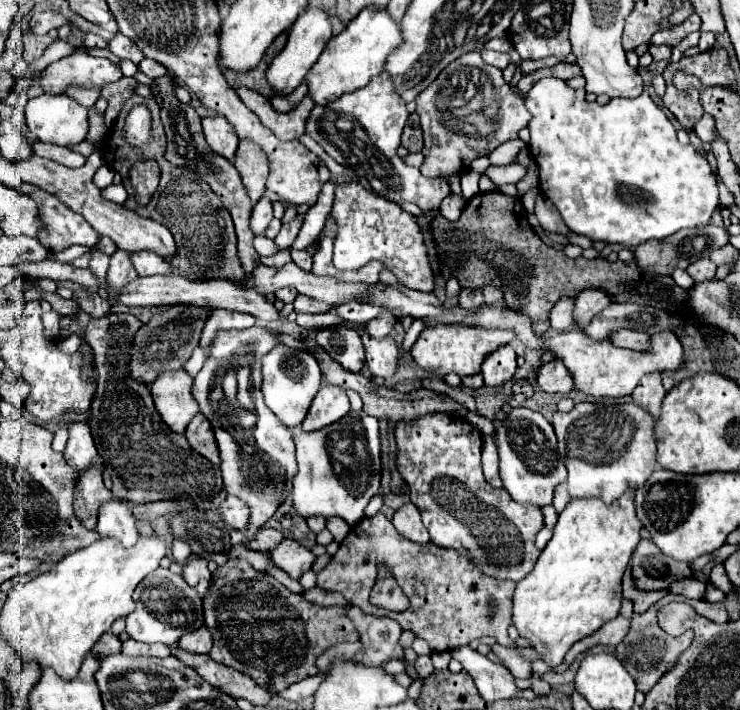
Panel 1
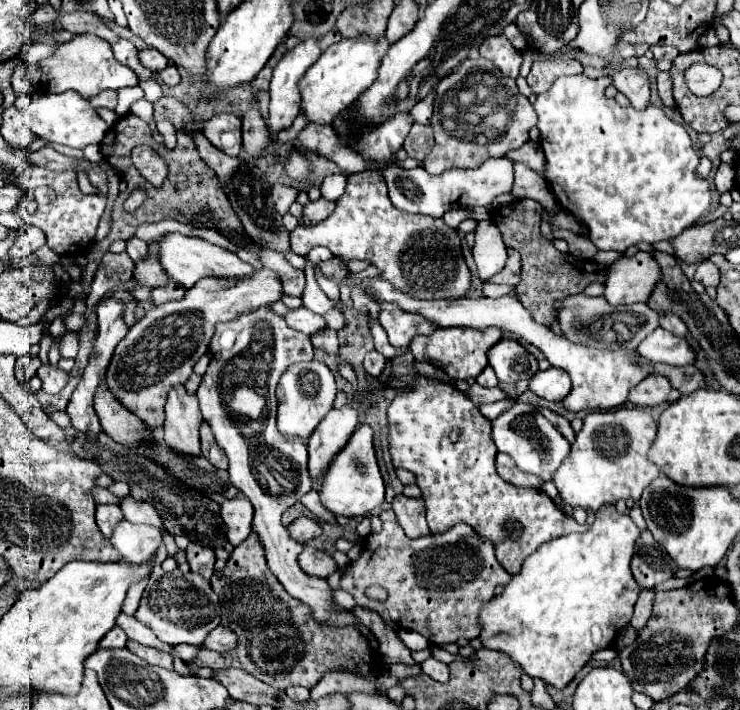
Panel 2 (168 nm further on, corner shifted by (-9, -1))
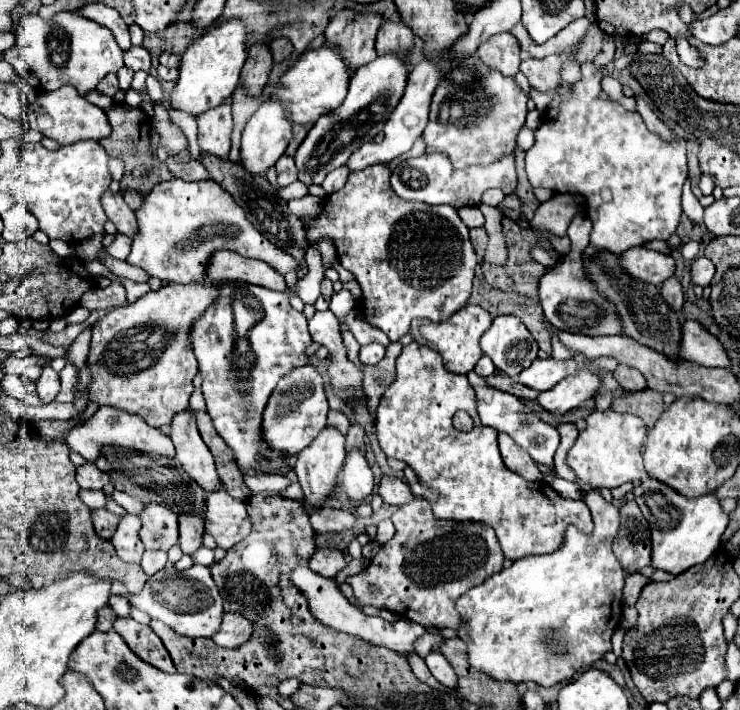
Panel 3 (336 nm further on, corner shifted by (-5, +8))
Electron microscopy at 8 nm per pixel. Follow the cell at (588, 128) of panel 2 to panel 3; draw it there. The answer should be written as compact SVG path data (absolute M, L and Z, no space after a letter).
M583 62L581 66L581 82L573 84L571 86L571 92L569 94L563 94L561 90L555 90L551 96L553 96L553 104L549 108L549 112L545 114L545 120L543 124L535 130L535 144L527 150L527 156L525 156L525 162L527 162L527 176L529 176L529 182L533 188L537 186L543 186L543 188L551 188L559 194L581 194L585 198L585 206L587 206L587 216L591 218L593 222L593 232L591 232L591 244L597 246L597 248L607 248L615 254L623 254L635 246L645 246L645 242L651 242L651 240L667 240L679 226L679 220L681 220L681 190L683 190L683 184L687 180L687 142L683 138L677 138L677 142L663 142L659 140L659 136L651 134L645 126L645 122L639 118L639 114L633 114L629 110L625 110L621 104L617 102L611 102L611 100L599 100L597 96L601 94L601 78L603 78L603 68L597 68L593 66L591 62Z

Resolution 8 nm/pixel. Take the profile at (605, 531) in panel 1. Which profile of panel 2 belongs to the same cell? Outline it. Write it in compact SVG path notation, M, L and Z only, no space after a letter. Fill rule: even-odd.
M603 505L585 533L563 535L551 543L539 547L525 563L519 575L511 579L499 597L481 611L483 631L479 639L487 649L507 653L527 675L539 677L545 683L561 689L573 675L589 661L593 651L613 645L615 633L621 631L633 617L633 605L641 587L631 573L631 557L635 553L635 541L641 537L639 527L627 513L619 513L615 505ZM599 627L603 633L601 643L593 643L591 629Z

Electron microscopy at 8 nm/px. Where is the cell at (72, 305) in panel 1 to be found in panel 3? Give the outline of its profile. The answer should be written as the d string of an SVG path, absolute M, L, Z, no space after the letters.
M101 406L87 422L69 430L63 440L61 438L55 438L55 440L67 444L71 450L81 454L87 462L95 462L103 446L119 446L119 448L129 448L129 450L141 450L145 454L161 454L167 458L175 458L175 446L169 436L165 436L157 428L147 426L147 422L143 422L139 416L127 414L123 410L115 410L113 406Z

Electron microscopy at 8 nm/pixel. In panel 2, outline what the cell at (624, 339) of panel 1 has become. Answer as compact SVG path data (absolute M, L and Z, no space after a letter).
M657 327L651 331L637 347L639 355L649 359L651 363L667 363L667 365L689 365L693 363L695 355L687 343L687 339L679 339L669 331Z

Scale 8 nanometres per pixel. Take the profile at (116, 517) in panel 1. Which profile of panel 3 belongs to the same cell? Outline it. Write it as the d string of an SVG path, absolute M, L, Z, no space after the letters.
M125 514L119 522L119 528L115 536L111 538L117 556L123 558L123 562L129 564L139 564L143 556L143 544L139 540L139 516L135 514Z

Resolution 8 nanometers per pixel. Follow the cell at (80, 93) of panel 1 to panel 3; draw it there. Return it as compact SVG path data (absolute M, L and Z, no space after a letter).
M107 74L105 78L103 78L103 82L99 82L99 86L97 86L97 90L101 92L101 94L105 94L105 96L109 96L109 98L113 98L115 94L117 94L117 90L119 90L119 82L117 82L117 74Z

